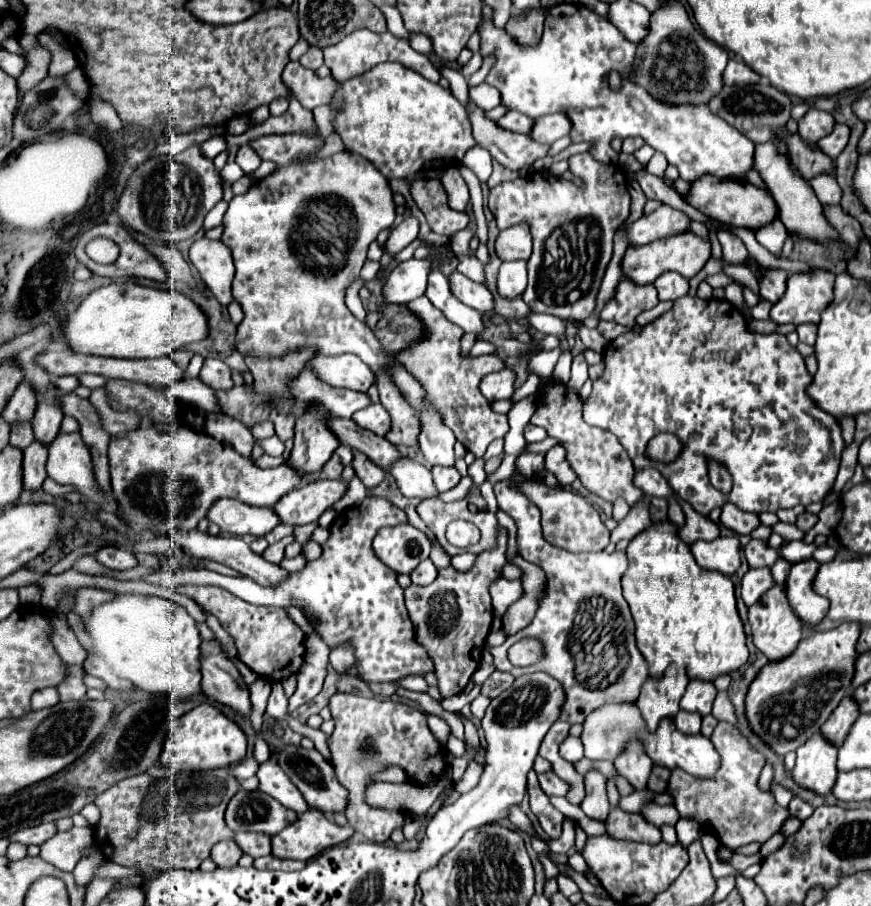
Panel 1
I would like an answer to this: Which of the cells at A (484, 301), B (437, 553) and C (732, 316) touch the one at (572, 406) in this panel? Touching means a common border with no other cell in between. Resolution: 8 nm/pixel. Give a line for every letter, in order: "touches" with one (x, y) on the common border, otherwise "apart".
A: apart
B: apart
C: touches (610, 433)

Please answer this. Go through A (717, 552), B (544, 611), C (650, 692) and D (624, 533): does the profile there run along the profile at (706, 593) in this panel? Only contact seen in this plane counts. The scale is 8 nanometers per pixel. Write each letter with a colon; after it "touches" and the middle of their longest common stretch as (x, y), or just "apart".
A: touches (703, 567)
B: touches (632, 616)
C: touches (667, 667)
D: touches (641, 531)

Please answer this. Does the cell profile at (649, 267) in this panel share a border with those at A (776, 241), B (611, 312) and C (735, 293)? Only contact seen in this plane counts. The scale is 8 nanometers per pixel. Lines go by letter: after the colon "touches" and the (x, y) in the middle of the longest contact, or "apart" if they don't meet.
A: apart
B: touches (634, 282)
C: apart

